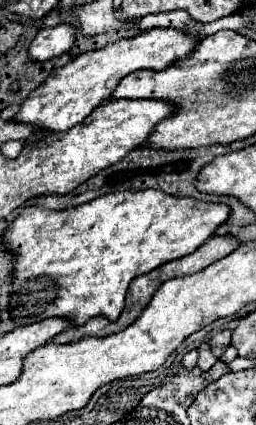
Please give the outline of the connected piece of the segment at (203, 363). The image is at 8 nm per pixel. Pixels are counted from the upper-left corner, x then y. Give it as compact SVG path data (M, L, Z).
M204 343L204 345L200 345L200 359L198 359L198 367L202 369L202 371L208 371L218 359L214 357L214 353L210 351L210 345L208 343Z

